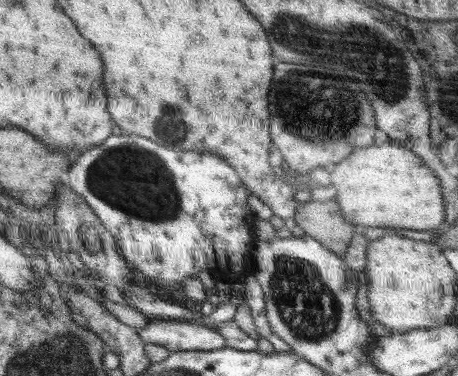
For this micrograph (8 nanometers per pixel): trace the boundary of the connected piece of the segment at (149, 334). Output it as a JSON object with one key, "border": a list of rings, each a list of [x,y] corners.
{"border":[[[151,320],[137,334],[145,344],[163,345],[171,353],[220,349],[226,345],[226,340],[215,329],[195,322]]]}

